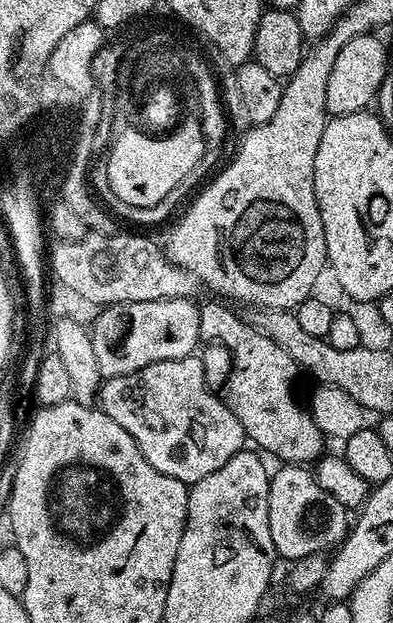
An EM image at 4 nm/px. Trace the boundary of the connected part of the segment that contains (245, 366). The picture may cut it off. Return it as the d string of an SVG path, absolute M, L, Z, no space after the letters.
M219 300L211 301L215 302L202 303L199 306L199 337L224 345L232 354L232 372L228 376L225 387L225 401L233 416L237 416L237 420L242 424L244 435L250 441L252 438L256 442L254 445L260 451L268 450L269 453L276 454L280 458L278 461L283 464L311 464L323 457L325 435L319 431L317 424L311 418L310 409L306 405L298 406L295 403L295 394L291 391L291 381L294 380L295 374L297 375L295 361L282 348L277 348L273 340L261 336L261 332L257 332L240 315L238 318L230 310L232 309L230 305Z

